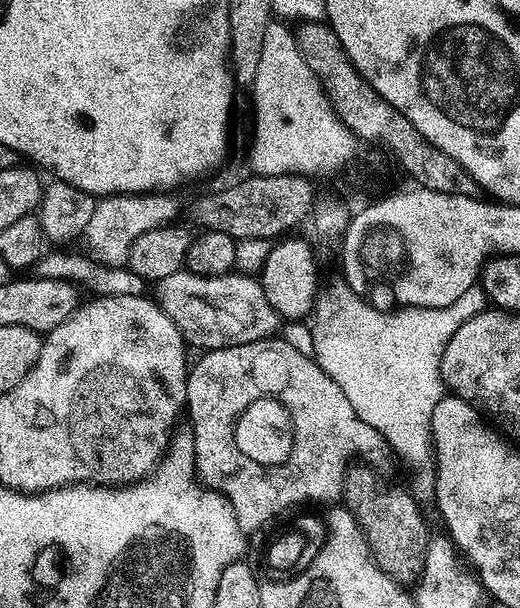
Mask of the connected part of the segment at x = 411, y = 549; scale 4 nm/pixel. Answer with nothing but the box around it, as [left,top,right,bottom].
[343,466,430,584]

